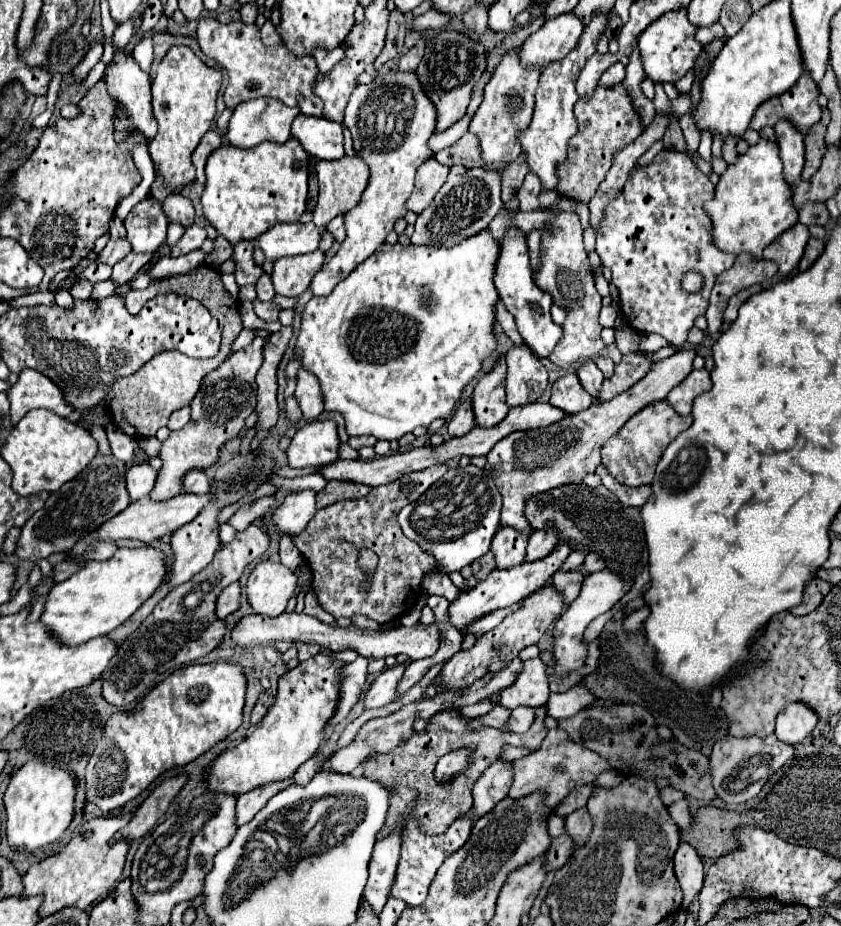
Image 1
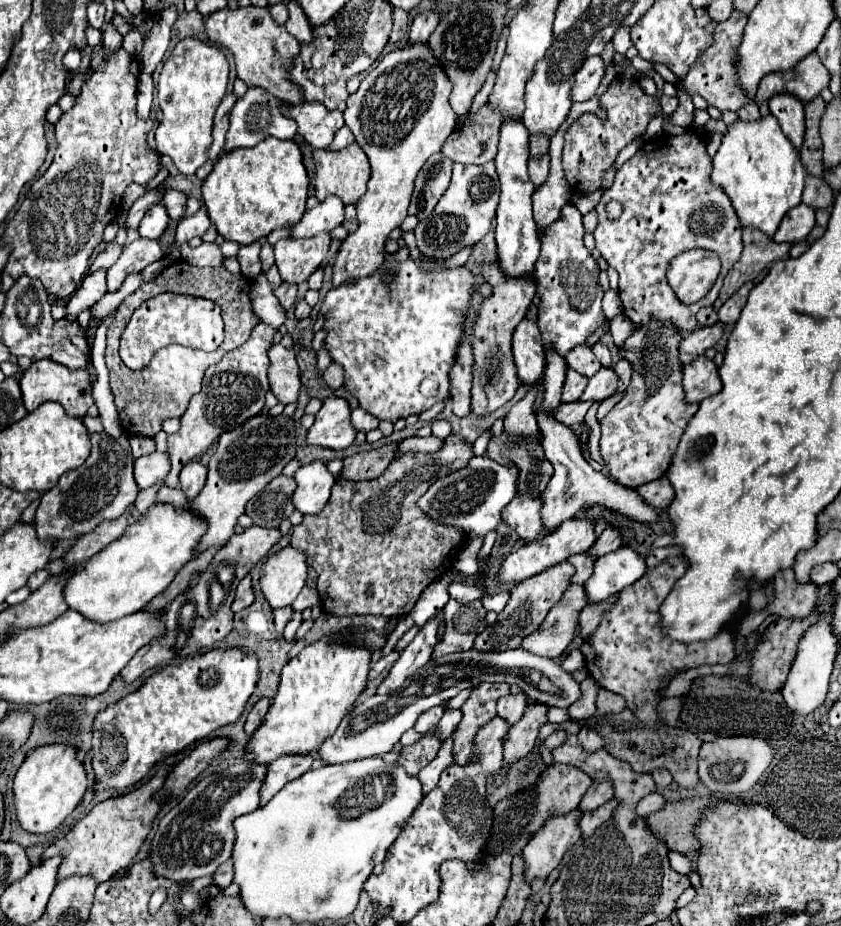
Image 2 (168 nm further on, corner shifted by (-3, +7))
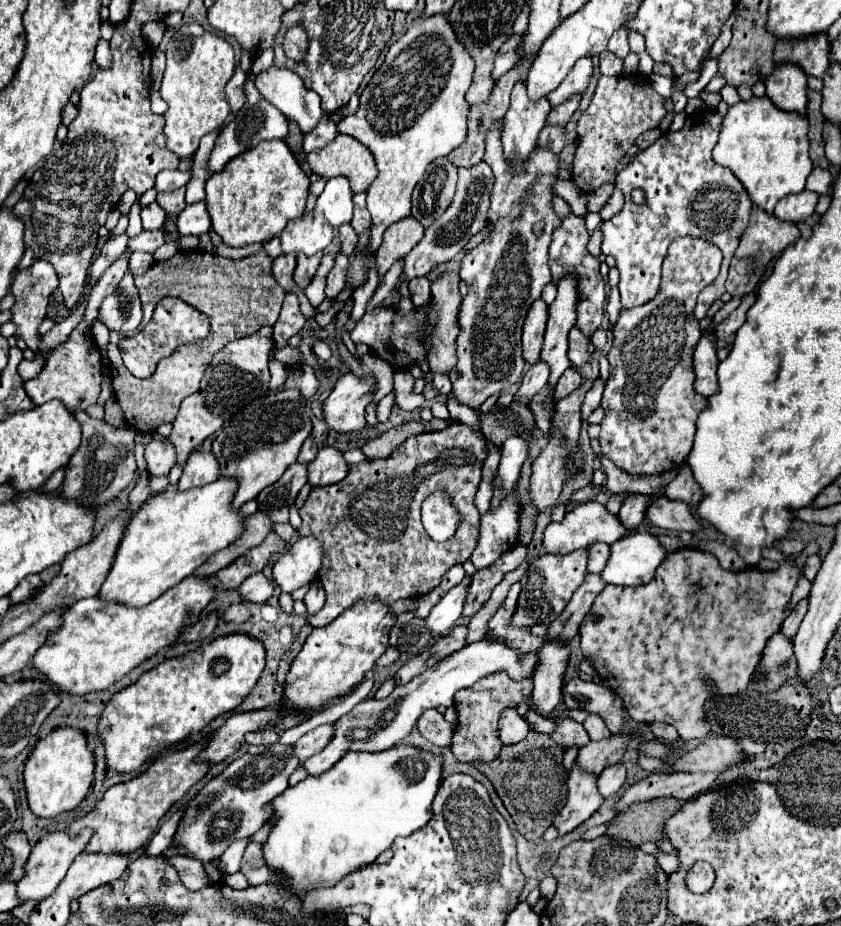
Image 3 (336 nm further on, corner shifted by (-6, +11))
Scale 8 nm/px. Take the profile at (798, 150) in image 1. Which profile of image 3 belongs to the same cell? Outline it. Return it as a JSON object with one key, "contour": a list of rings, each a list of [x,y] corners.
{"contour":[[[775,66],[769,80],[765,80],[765,88],[777,108],[805,116],[807,74],[803,70],[797,70],[797,66]]]}

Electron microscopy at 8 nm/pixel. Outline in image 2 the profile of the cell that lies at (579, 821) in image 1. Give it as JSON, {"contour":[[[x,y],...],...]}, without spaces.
{"contour":[[[594,782],[594,784],[586,790],[586,794],[584,794],[578,810],[582,810],[582,812],[596,810],[596,808],[602,806],[604,802],[608,802],[612,796],[614,796],[614,792],[612,792],[610,782]]]}

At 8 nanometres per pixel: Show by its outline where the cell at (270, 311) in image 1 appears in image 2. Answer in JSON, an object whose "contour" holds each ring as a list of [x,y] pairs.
{"contour":[[[284,282],[280,288],[274,290],[274,294],[276,294],[276,298],[280,300],[280,306],[282,306],[284,310],[288,310],[288,308],[294,304],[294,300],[296,300],[296,284]]]}

